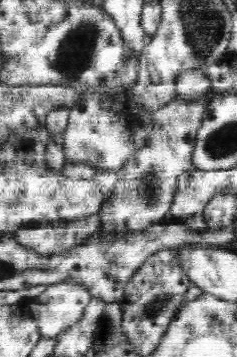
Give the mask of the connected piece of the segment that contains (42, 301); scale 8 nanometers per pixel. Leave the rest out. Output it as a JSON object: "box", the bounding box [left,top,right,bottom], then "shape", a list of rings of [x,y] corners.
{"box":[24,280,91,338],"shape":[[[65,280],[47,285],[38,298],[26,301],[24,308],[37,323],[40,338],[52,338],[81,320],[91,299],[83,284],[76,280]]]}

